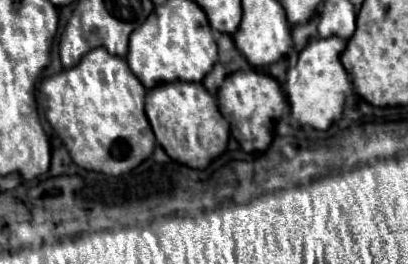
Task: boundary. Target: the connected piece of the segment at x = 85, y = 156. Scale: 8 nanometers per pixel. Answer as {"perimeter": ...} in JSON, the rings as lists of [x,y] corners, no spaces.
{"perimeter":[[[103,47],[89,51],[79,65],[65,69],[43,83],[43,93],[47,95],[47,121],[55,129],[55,133],[65,143],[67,151],[71,151],[71,159],[83,167],[105,175],[121,175],[135,169],[154,151],[156,139],[145,113],[146,88],[131,73],[127,61],[123,57],[109,55]]]}

